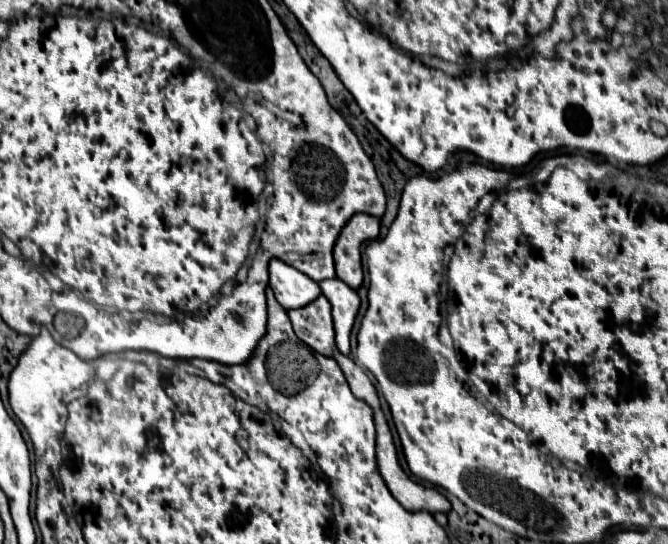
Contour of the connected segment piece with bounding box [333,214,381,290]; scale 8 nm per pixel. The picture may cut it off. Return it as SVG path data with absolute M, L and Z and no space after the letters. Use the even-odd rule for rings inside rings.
M355 214L345 228L341 230L333 256L335 256L335 268L337 276L357 290L363 284L363 268L361 268L361 244L365 240L373 240L379 236L379 218L373 218L369 214Z

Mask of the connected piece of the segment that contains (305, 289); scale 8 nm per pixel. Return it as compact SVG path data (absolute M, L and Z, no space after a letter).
M277 258L269 264L269 276L269 286L273 288L277 302L287 310L303 308L321 296L321 288L315 280Z

